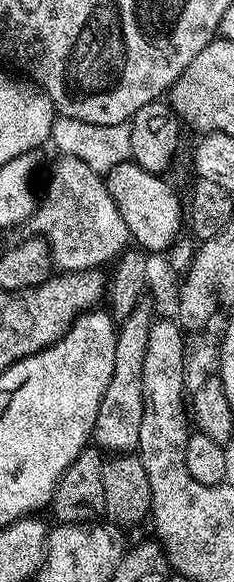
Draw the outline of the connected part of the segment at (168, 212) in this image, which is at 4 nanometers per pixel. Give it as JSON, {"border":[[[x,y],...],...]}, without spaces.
{"border":[[[132,161],[115,165],[115,169],[111,169],[107,176],[107,186],[113,194],[115,205],[123,221],[127,221],[130,240],[146,253],[168,252],[183,235],[183,201],[173,192],[172,185],[165,181],[161,177],[150,177],[147,169]]]}

